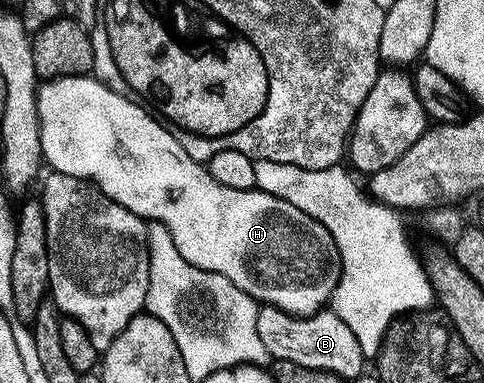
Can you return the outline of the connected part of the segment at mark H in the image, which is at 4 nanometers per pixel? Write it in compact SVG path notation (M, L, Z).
M92 76L67 77L61 80L50 80L48 83L42 84L37 95L37 106L41 116L43 161L52 172L78 177L96 185L112 201L118 201L123 207L127 207L127 211L145 218L146 222L165 227L172 226L173 236L177 238L177 245L180 246L181 251L185 257L188 257L189 261L197 262L197 265L203 267L203 271L218 273L227 279L231 279L231 283L235 283L235 287L239 287L244 293L251 295L262 306L273 306L285 313L292 314L293 317L312 317L314 313L322 312L332 302L333 291L339 280L339 261L335 256L334 234L326 229L321 222L311 219L303 211L299 211L299 207L291 207L291 203L287 203L283 199L275 199L275 195L260 191L232 190L231 187L217 183L202 162L191 159L187 155L187 151L183 151L181 137L178 134L166 128L149 110L144 109L141 105L131 103L126 97L117 94L107 85L104 85L102 81L96 80Z

